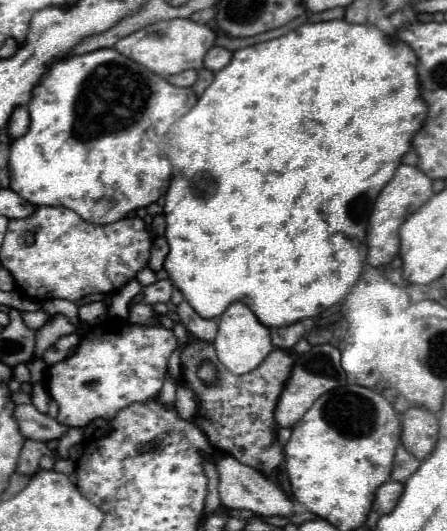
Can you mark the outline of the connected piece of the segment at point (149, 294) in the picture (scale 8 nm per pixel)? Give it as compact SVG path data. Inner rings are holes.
M168 279L156 281L156 283L152 283L152 285L148 285L148 287L142 289L142 301L148 303L148 305L168 303L170 295L172 295L172 283Z

